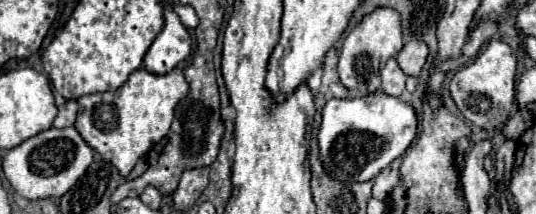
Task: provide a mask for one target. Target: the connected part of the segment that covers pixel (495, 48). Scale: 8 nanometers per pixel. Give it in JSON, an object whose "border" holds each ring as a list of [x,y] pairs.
{"border":[[[492,40],[488,48],[472,64],[454,74],[450,82],[450,94],[462,116],[490,134],[502,128],[516,100],[516,86],[514,86],[516,66],[518,58],[514,56],[512,48],[502,40]]]}

